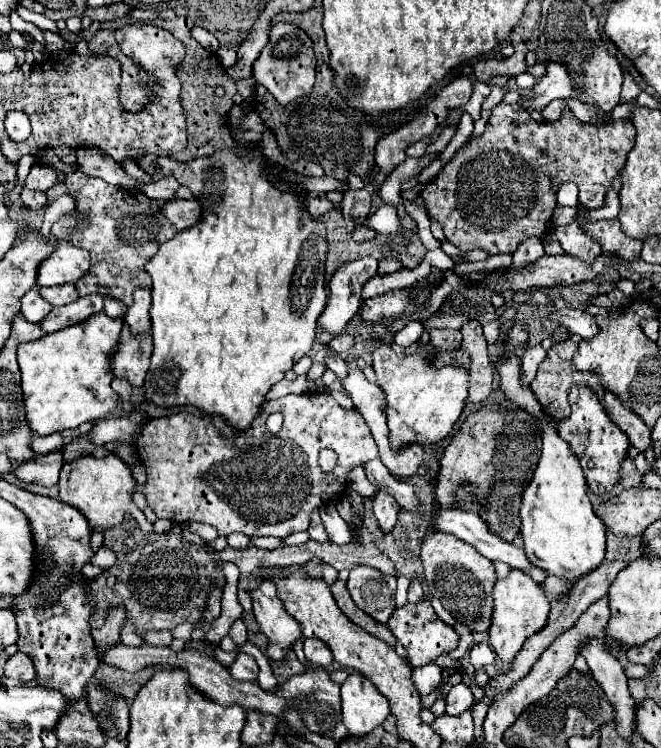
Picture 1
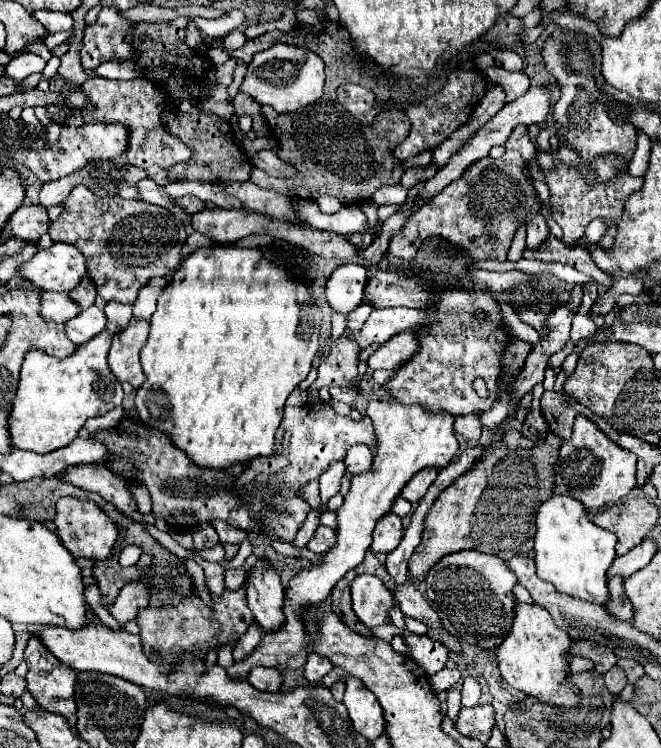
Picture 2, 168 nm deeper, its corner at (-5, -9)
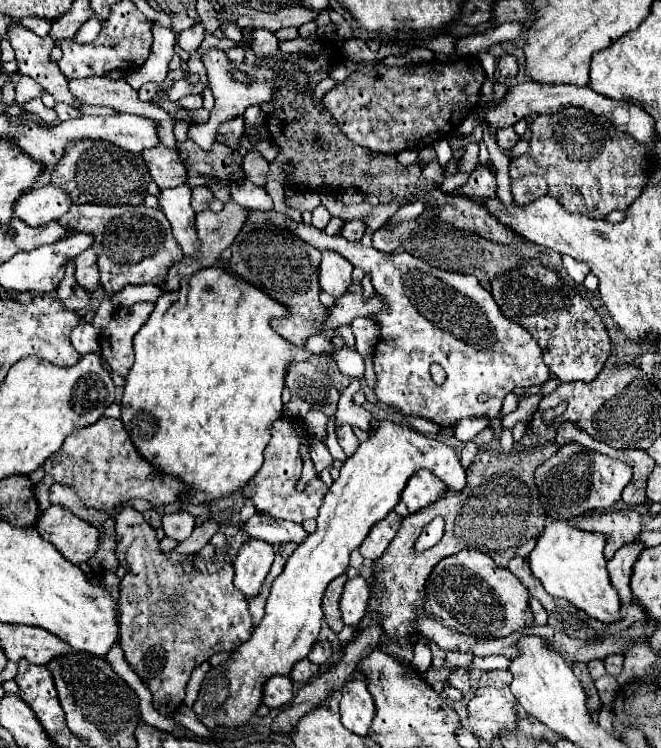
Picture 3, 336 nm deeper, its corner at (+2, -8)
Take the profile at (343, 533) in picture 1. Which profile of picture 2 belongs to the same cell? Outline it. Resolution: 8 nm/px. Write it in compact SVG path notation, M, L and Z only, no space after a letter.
M319 526L305 548L315 554L323 554L323 552L327 552L327 548L331 548L333 542L335 542L335 532L327 526Z

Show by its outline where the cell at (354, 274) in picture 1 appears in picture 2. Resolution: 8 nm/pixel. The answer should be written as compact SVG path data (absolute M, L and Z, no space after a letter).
M341 264L325 282L327 302L335 312L349 314L363 300L367 270L361 264Z

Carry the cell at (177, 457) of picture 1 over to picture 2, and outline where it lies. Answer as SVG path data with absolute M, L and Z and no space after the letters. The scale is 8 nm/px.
M307 402L303 406L285 406L285 416L283 422L279 426L277 432L277 440L281 444L281 438L285 432L291 432L291 442L287 448L283 448L281 452L269 456L269 458L257 458L253 462L249 462L243 470L243 474L237 480L229 482L229 474L225 470L207 470L207 468L199 468L197 464L191 464L191 460L187 460L187 454L179 448L175 448L171 444L171 440L167 440L167 436L163 436L163 432L155 432L151 428L147 428L145 424L131 420L131 418L123 418L119 422L119 426L111 428L111 430L101 430L95 434L89 434L91 440L99 440L105 448L107 448L107 468L113 470L115 474L119 474L121 478L127 480L139 480L147 486L151 500L153 500L153 516L165 520L171 528L183 528L189 530L197 524L203 522L211 522L215 518L229 522L233 528L241 528L241 530L261 530L269 536L269 540L293 540L297 530L301 528L301 524L305 522L307 514L309 514L309 504L305 500L301 500L297 496L297 490L307 484L309 480L315 480L323 474L323 470L327 470L329 462L333 460L343 460L347 450L353 444L367 444L371 450L375 450L375 430L371 430L371 420L367 420L367 416L363 416L361 422L351 420L349 416L341 416L337 414L327 402Z

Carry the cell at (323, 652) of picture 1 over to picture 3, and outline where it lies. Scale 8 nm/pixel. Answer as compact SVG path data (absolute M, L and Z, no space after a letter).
M302 659L302 661L298 661L296 665L294 665L294 669L292 669L292 673L290 673L290 677L292 677L292 681L298 681L298 683L308 683L316 673L320 671L320 667L318 665L314 665L312 661L308 661L308 659Z

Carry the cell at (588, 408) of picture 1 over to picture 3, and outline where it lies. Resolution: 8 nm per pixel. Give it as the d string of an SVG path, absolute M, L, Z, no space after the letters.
M576 441L562 445L546 463L542 463L536 473L534 481L540 491L540 501L552 519L572 519L584 515L584 511L592 509L608 509L612 507L622 489L630 483L632 469L620 459L612 459L604 453L592 451Z

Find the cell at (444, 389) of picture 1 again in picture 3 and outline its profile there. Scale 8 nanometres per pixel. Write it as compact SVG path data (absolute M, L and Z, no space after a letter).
M378 421L368 431L368 439L360 443L356 455L344 461L340 477L328 489L318 513L318 527L308 539L298 545L286 561L284 571L274 579L266 613L252 637L242 643L226 661L228 671L208 671L194 711L200 721L212 729L216 723L242 725L254 715L262 701L264 681L272 675L290 675L296 661L308 657L318 639L322 623L322 595L332 579L342 575L348 567L350 553L358 549L370 527L382 521L400 501L406 481L420 469L432 471L450 489L460 491L466 485L466 475L456 453L442 441L434 441L410 425L396 421Z

